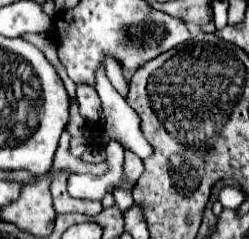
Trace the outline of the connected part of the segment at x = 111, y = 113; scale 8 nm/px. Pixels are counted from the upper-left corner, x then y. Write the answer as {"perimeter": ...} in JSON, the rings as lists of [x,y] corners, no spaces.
{"perimeter":[[[103,68],[97,70],[97,94],[103,104],[105,130],[109,138],[139,158],[151,156],[151,146],[141,134],[141,120],[137,118],[137,112],[133,112],[127,100],[111,86]]]}

